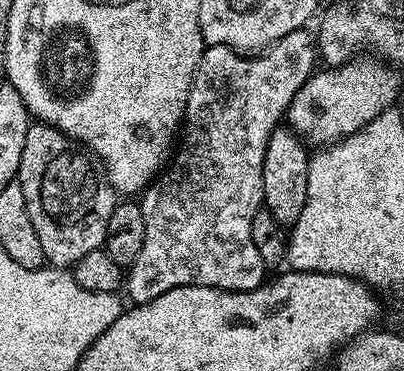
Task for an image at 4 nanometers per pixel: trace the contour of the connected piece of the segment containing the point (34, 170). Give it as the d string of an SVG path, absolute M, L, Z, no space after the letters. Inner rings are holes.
M31 123L28 137L24 139L24 155L20 155L16 184L24 191L28 219L32 219L32 227L36 227L40 247L44 247L44 255L51 266L72 267L80 259L84 259L88 251L96 251L105 246L108 219L112 219L116 194L106 168L85 145L73 141L54 125Z

